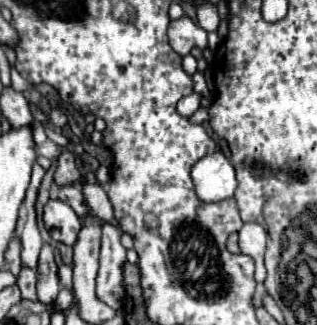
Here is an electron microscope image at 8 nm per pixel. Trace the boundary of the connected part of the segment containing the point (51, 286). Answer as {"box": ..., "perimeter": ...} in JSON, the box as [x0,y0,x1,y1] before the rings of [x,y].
{"box":[38,245,60,305],"perimeter":[[[42,245],[40,259],[38,259],[38,301],[44,305],[54,305],[56,295],[60,291],[58,281],[58,265],[54,261],[54,253],[50,245]]]}

